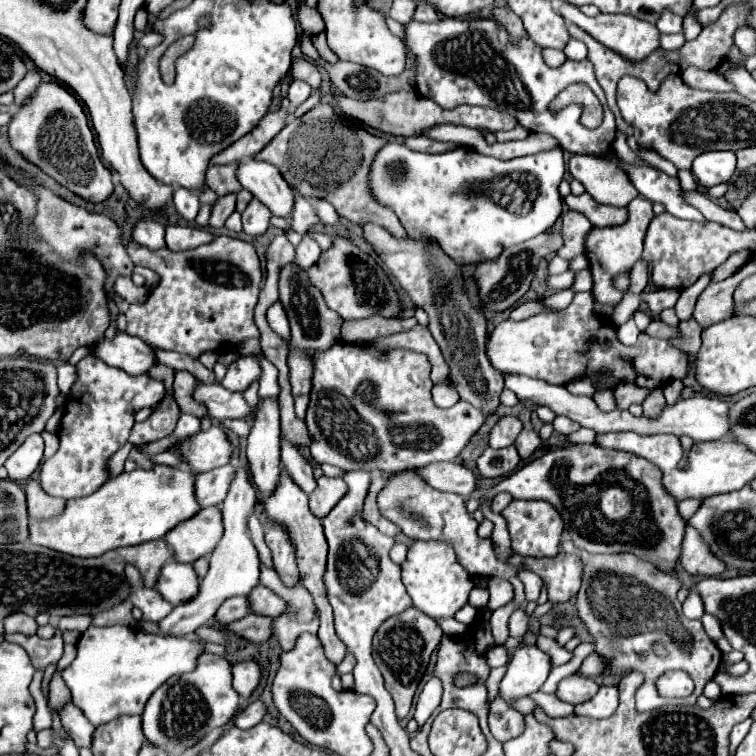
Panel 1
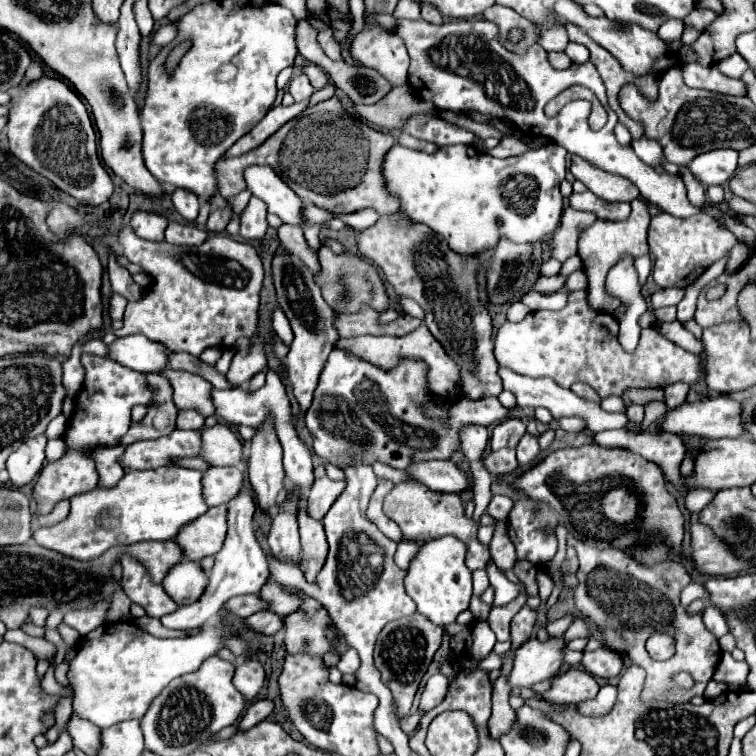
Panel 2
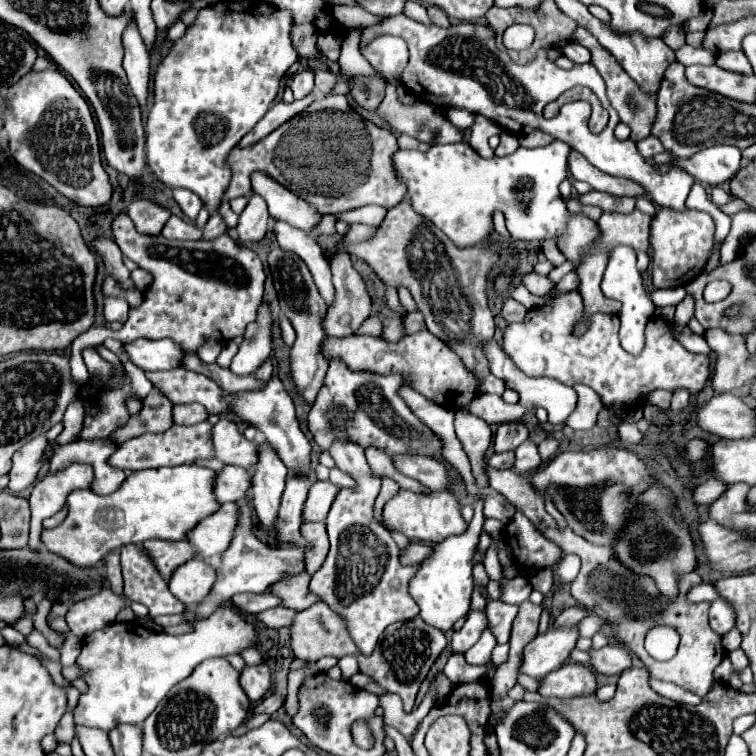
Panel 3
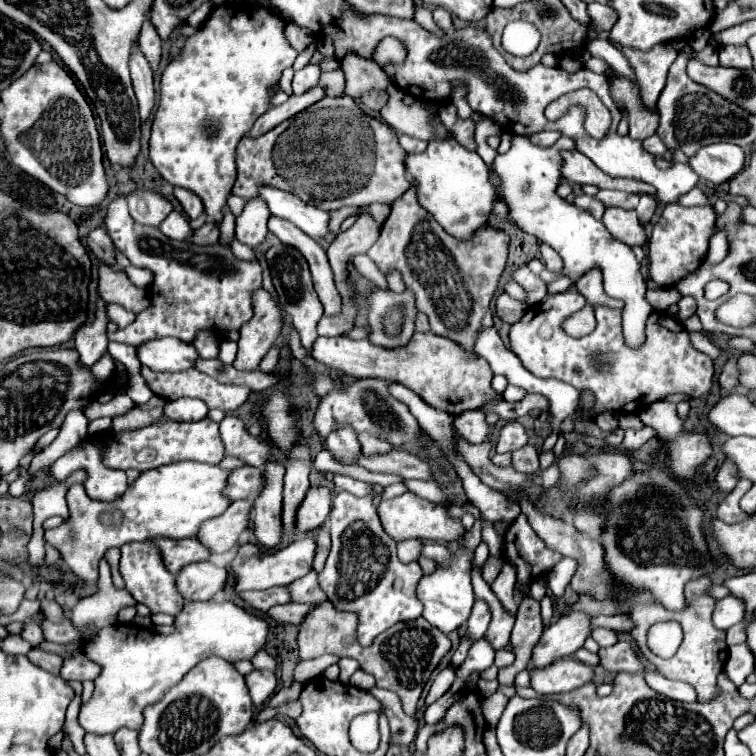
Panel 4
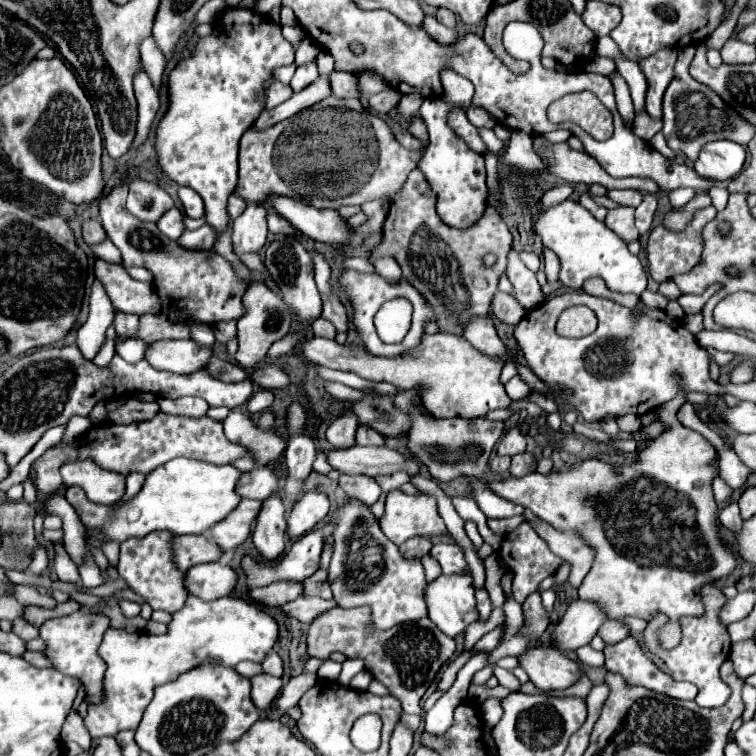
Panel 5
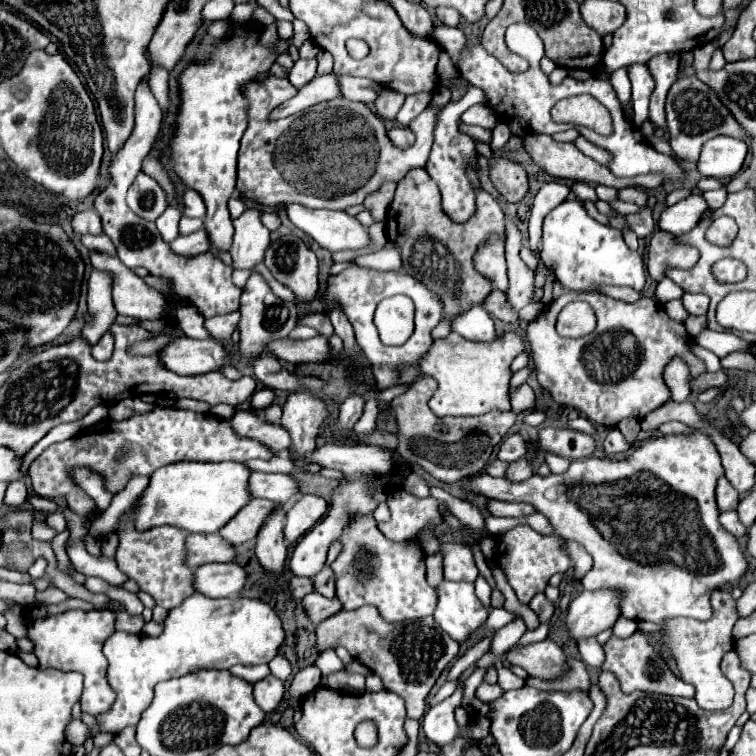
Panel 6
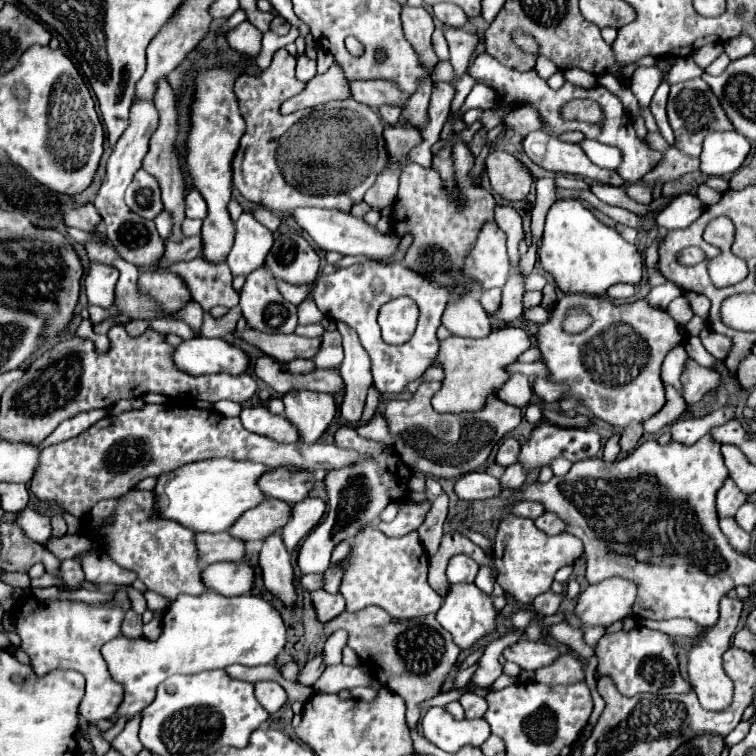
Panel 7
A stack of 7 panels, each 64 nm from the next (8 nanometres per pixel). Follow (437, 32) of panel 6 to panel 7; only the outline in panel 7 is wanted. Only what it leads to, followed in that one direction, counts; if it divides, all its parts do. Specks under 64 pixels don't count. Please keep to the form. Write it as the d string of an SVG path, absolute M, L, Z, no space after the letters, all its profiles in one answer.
M446 28L444 34L450 46L450 62L454 66L454 74L460 78L466 74L466 68L476 54L476 46L480 44L480 38L476 32L454 30L454 28Z

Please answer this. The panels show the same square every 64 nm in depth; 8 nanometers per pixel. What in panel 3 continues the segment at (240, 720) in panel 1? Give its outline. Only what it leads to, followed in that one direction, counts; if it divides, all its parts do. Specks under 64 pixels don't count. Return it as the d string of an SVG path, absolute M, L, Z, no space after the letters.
M270 694L268 698L264 698L256 708L254 708L254 714L260 714L260 712L276 712L280 706L284 704L284 696L276 696L276 694Z

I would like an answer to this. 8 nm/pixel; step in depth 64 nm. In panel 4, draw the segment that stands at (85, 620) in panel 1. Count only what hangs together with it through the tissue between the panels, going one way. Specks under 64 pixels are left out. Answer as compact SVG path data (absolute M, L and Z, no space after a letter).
M104 558L99 562L98 573L97 592L80 599L71 610L70 619L78 622L80 626L103 628L112 625L116 622L116 615L124 606L137 604L125 588L116 589L112 586L110 566Z

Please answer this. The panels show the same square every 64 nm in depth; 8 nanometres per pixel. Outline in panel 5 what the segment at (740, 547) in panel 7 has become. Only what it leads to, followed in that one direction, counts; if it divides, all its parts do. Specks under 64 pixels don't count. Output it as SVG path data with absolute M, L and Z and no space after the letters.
M734 502L730 506L724 506L720 510L718 521L724 528L732 530L732 532L738 532L740 526L742 526L742 518L740 518L739 506L736 506Z

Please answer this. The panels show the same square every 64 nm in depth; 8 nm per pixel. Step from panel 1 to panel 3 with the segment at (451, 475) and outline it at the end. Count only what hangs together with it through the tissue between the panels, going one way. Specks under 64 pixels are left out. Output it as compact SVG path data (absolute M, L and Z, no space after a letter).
M400 454L400 456L394 456L392 464L404 476L418 480L432 490L448 490L452 486L450 474L446 472L444 464L440 464L434 458L418 456L418 454Z

